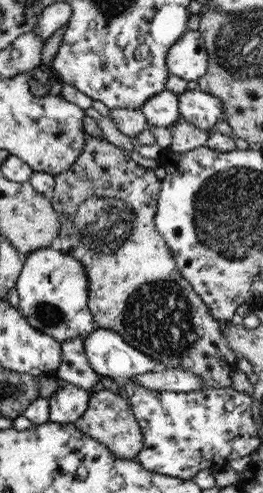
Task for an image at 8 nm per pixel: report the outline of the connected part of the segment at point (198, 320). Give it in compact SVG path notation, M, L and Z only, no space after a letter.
M87 135L87 143L82 154L78 155L78 159L76 159L76 162L68 170L54 176L54 180L55 187L47 196L60 220L59 237L55 246L62 254L72 256L84 265L89 283L87 305L96 326L115 331L118 335L122 336L122 339L128 345L132 345L134 349L142 351L150 359L162 363L164 365L163 369L184 369L184 371L192 371L192 373L199 375L201 378L201 390L231 388L233 386L231 375L237 369L237 355L226 343L224 332L222 332L222 322L210 315L208 305L202 301L202 298L192 289L192 286L182 277L176 267L172 251L167 247L166 241L162 238L158 229L156 229L154 218L157 210L158 194L160 194L161 190L161 180L156 177L155 171L136 164L133 159L130 159L130 155L126 154L124 150L115 147L104 137L94 138Z

